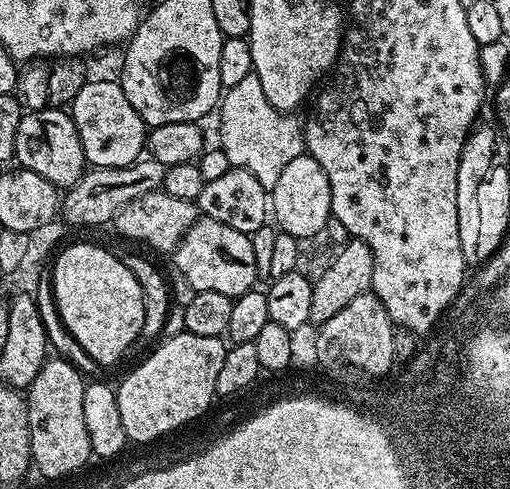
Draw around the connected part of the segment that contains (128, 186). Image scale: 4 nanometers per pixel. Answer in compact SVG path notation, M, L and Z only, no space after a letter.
M142 158L131 166L118 168L90 167L85 175L77 179L77 183L64 193L60 201L60 215L66 225L82 224L85 228L93 228L96 224L105 224L114 219L127 202L139 198L148 192L156 192L165 183L165 165L148 158Z

